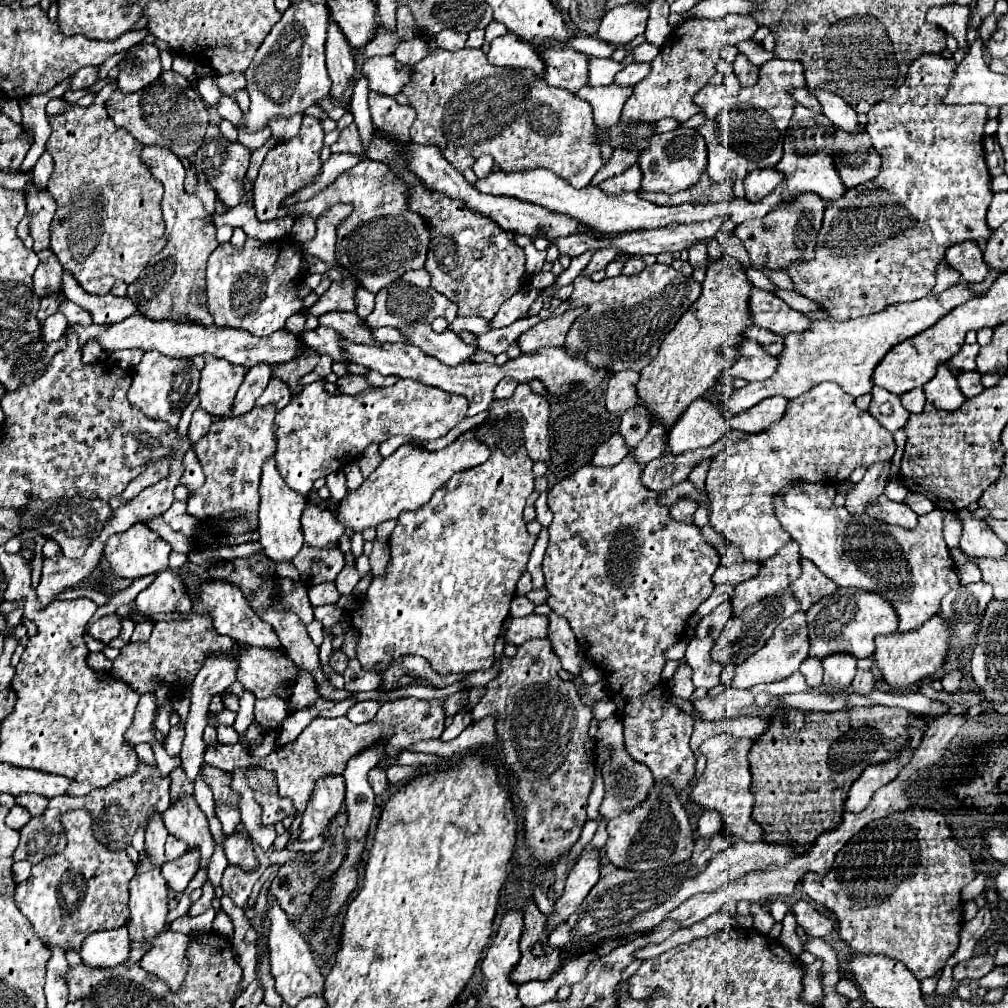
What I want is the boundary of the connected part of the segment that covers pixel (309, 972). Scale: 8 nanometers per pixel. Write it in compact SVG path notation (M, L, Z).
M268 898L268 948L270 948L270 964L272 964L272 976L276 980L276 990L288 1002L290 1006L296 1006L300 998L306 998L310 994L320 994L324 990L324 976L320 974L320 968L314 962L314 956L296 930L292 922L288 920L288 914L280 908L276 898Z

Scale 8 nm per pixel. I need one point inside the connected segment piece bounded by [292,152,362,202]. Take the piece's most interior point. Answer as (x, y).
(337, 163)

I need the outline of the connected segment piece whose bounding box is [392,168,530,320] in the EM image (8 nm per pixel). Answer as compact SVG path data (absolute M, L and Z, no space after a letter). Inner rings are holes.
M392 168L400 178L404 178L412 186L412 212L428 218L432 222L432 250L428 252L426 272L430 274L430 286L444 294L448 300L452 300L458 306L458 316L480 316L484 320L492 320L498 308L516 294L526 282L530 282L530 276L524 270L524 248L520 248L514 242L514 234L500 230L496 222L470 212L464 202L456 202L454 198L444 198L444 194L428 194L412 174L404 174L404 170Z

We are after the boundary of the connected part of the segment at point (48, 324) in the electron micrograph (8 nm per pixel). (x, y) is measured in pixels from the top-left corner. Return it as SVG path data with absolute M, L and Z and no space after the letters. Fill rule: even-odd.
M58 311L46 318L42 327L42 339L48 342L48 340L56 340L56 338L62 336L68 327L68 321L65 316Z

